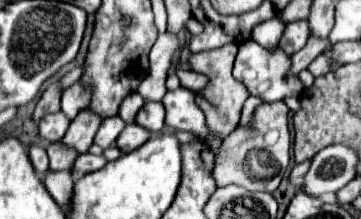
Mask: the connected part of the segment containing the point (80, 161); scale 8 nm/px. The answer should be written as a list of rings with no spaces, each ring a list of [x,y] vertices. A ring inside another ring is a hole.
[[[83,153],[75,159],[75,165],[73,165],[73,173],[75,175],[85,175],[85,173],[91,173],[91,171],[97,171],[105,165],[105,157],[97,157],[97,155],[91,155],[91,153]]]

